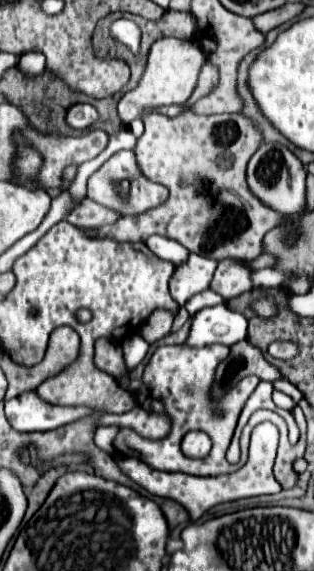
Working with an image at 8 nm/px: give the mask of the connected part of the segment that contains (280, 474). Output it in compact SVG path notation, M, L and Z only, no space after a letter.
M275 460L275 478L287 490L295 484L297 474L293 472L293 460Z

